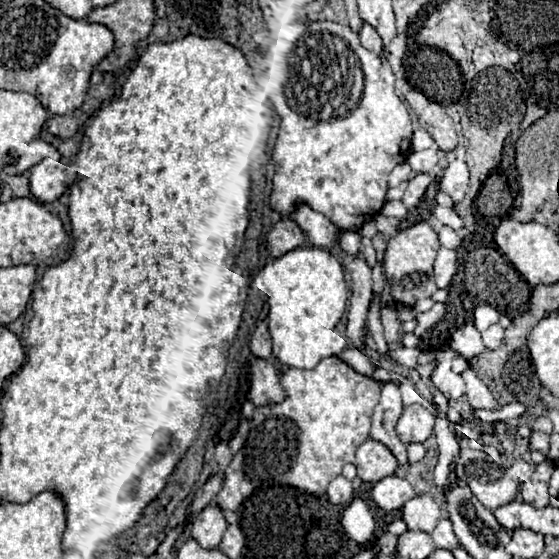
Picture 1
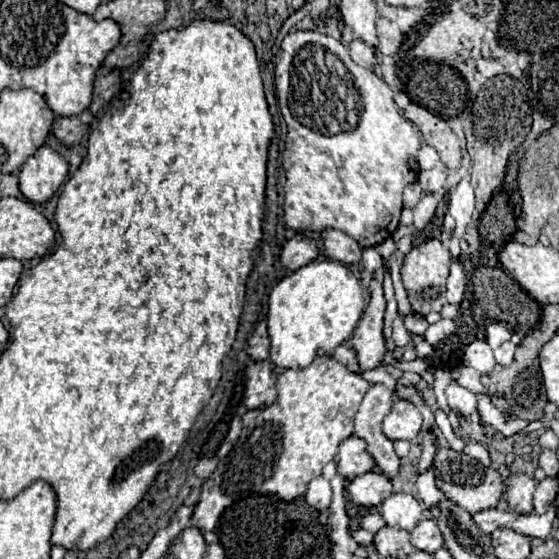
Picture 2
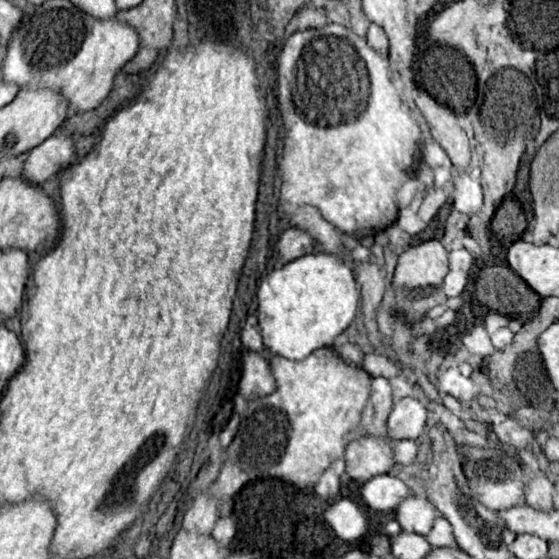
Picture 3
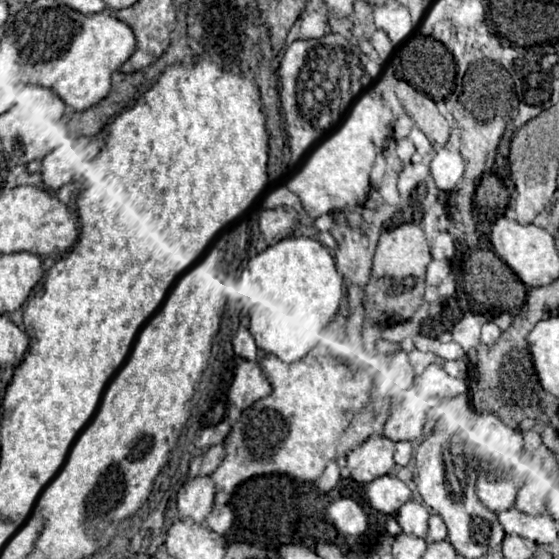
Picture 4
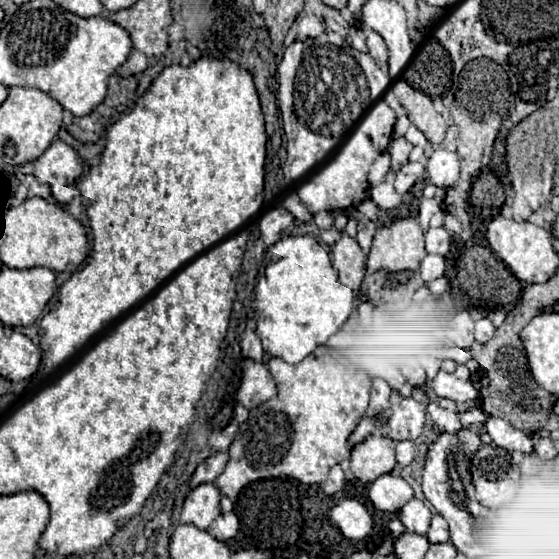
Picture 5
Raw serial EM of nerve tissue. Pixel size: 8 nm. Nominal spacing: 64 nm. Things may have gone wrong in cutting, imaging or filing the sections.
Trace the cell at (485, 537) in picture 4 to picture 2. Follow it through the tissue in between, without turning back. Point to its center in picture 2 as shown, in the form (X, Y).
(472, 548)

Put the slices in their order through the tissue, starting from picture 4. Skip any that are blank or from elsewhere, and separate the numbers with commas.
4, 5, 3, 1, 2

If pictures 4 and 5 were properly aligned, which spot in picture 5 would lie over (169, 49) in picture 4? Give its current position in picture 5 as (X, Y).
(167, 52)

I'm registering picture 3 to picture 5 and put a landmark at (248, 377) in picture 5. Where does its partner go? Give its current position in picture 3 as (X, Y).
(248, 371)

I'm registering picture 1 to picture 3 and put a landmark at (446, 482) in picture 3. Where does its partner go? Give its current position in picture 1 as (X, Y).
(450, 483)

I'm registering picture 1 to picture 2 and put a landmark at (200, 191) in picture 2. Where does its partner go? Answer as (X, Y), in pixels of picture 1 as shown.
(193, 192)

